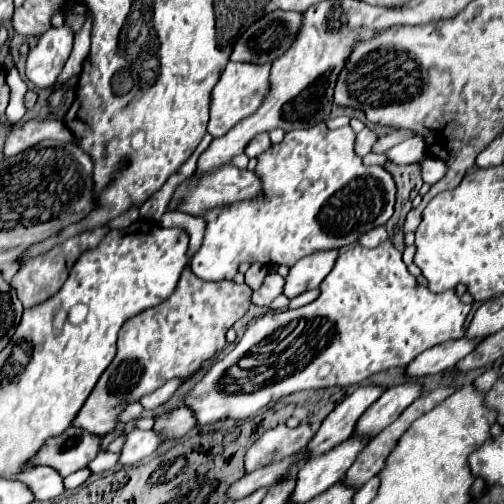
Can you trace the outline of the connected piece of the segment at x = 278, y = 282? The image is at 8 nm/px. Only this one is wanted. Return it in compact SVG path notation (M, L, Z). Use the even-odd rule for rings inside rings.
M268 273L262 287L258 291L254 291L252 303L268 307L278 295L282 295L282 291L284 291L284 277L278 273Z

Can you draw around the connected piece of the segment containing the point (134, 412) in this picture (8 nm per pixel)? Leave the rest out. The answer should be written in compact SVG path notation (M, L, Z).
M140 403L128 405L128 407L124 409L124 413L120 415L120 421L122 421L122 423L134 423L136 419L140 419L140 417L142 417L142 411L144 411L144 407L142 407Z

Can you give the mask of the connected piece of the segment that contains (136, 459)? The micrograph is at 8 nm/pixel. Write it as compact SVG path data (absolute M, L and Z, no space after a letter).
M132 429L128 433L126 445L122 449L122 457L120 457L120 465L136 465L144 459L148 459L152 453L156 453L164 443L162 435L156 435L156 431L148 429Z

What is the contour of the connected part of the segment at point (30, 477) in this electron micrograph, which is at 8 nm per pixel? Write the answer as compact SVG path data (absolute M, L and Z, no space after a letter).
M32 467L30 471L24 471L16 475L14 479L24 481L36 495L36 501L48 501L54 497L60 497L66 487L64 487L64 477L58 475L58 471L52 471L52 467Z

